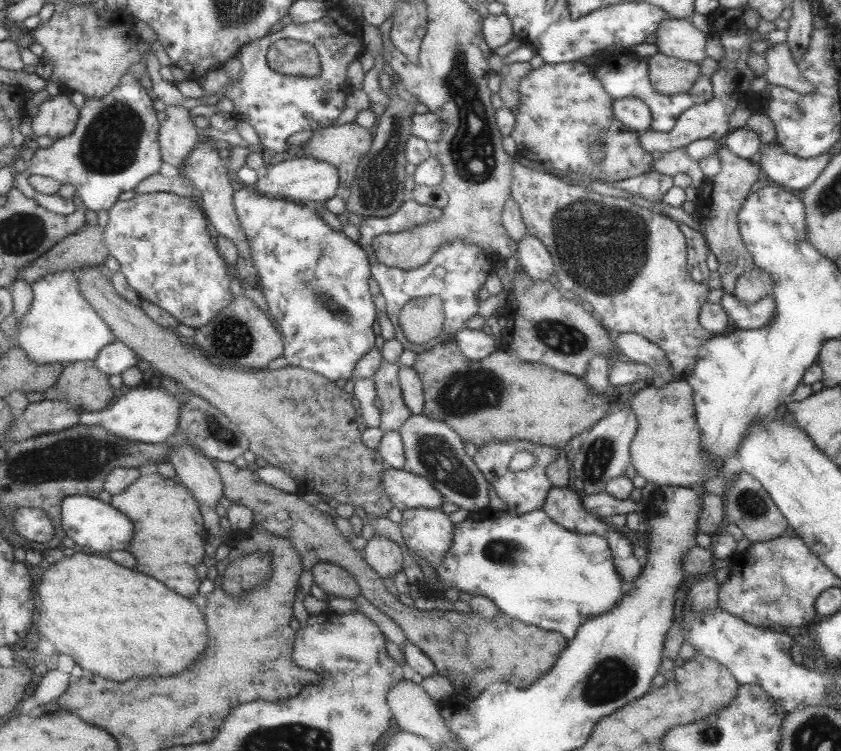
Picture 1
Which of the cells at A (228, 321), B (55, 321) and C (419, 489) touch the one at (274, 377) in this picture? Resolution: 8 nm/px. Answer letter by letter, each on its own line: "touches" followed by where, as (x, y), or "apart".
A: touches (222, 366)
B: touches (92, 306)
C: touches (382, 487)

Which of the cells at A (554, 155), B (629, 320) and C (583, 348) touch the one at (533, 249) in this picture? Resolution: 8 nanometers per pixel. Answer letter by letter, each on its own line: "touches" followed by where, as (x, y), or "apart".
A: apart
B: touches (545, 248)
C: touches (530, 278)

